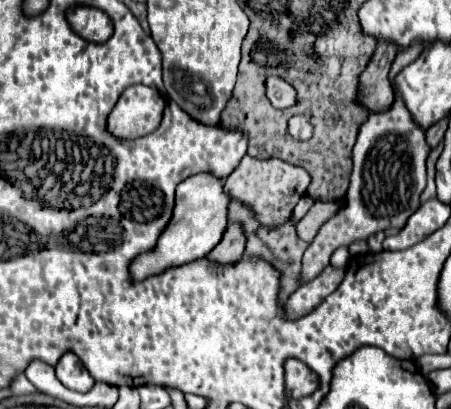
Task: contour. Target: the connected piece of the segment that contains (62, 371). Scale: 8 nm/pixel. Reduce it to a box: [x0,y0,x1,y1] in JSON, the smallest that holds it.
[56,352,94,392]

